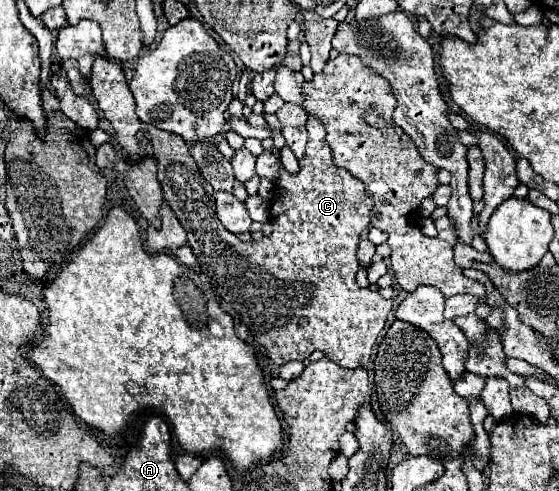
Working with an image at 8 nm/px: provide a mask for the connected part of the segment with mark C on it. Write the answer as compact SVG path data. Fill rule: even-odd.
M309 117L307 131L307 153L299 159L299 173L295 175L283 169L275 153L263 151L261 155L257 155L257 175L267 177L269 181L275 179L275 191L269 209L269 223L273 231L259 241L239 241L221 225L215 213L215 191L201 175L183 139L167 131L159 131L153 125L149 125L149 139L153 145L157 179L161 183L165 201L187 231L187 243L197 257L195 271L203 281L207 281L207 285L213 287L213 291L221 299L229 301L233 309L237 309L241 321L253 333L255 341L267 351L267 357L275 365L285 365L293 359L305 361L313 351L321 351L339 367L357 369L369 363L371 347L379 331L385 327L387 315L393 307L391 301L383 299L377 291L359 289L359 285L355 283L355 273L359 269L357 247L361 233L369 227L369 213L373 203L371 199L367 199L365 187L359 179L335 167L319 119Z

